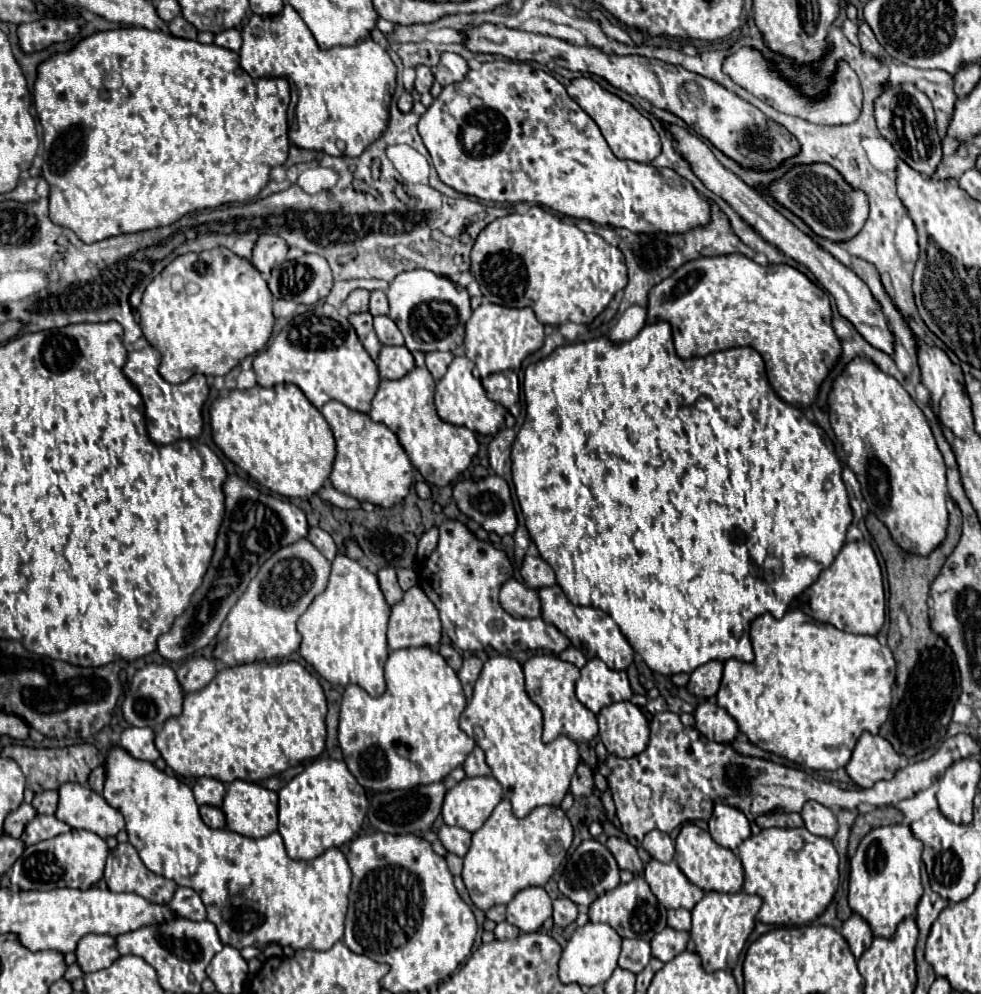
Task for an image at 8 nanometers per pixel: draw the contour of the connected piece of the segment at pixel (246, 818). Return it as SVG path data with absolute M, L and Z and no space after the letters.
M233 781L223 801L227 829L245 837L265 837L277 831L277 793L259 783Z

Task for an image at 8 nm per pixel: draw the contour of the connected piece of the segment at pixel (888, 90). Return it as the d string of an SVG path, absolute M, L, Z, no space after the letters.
M901 83L895 87L885 87L875 101L875 119L881 135L891 141L897 155L915 171L933 175L941 163L941 137L935 129L935 113L929 97L921 93L913 83Z

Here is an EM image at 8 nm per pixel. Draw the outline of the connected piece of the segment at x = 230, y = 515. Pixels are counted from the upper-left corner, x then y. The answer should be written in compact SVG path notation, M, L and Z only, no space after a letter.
M229 475L223 483L225 493L225 519L219 527L215 553L211 565L203 577L203 585L193 593L193 599L183 615L179 615L173 627L157 639L157 651L169 661L179 661L195 655L195 651L207 647L221 623L225 621L229 609L247 589L249 581L257 575L259 567L281 547L291 545L307 535L305 513L289 501L261 493L257 487L249 485L237 475Z

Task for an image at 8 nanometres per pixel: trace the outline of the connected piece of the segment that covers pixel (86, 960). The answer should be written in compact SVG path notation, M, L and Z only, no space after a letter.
M85 935L77 943L75 957L83 973L93 973L109 967L119 957L119 951L109 935Z

